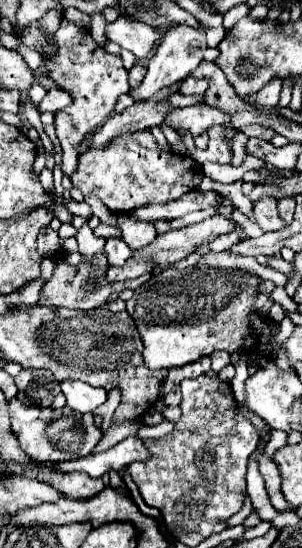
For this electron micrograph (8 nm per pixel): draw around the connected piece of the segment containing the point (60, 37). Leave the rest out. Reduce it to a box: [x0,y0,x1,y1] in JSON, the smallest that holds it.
[46,19,130,177]

